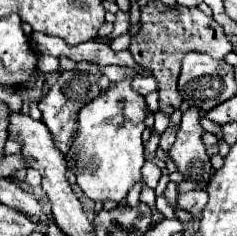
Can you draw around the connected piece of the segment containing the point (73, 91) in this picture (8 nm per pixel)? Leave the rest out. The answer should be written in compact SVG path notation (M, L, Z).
M79 61L73 71L61 71L57 83L39 101L39 109L43 113L43 123L49 127L49 131L55 137L55 145L59 145L59 149L63 153L69 151L69 147L71 147L71 143L75 139L75 125L77 125L79 109L83 105L87 105L89 101L93 101L93 97L99 97L99 93L101 93L99 79L101 77L103 77L103 73L101 73L101 65L99 63Z

